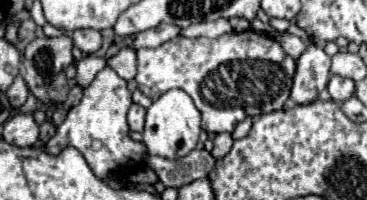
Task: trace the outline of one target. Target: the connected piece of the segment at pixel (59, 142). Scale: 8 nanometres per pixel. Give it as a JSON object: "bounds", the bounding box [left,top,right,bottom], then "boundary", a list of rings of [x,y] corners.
{"bounds":[44,66,146,180],"boundary":[[[106,66],[96,74],[92,84],[84,88],[82,100],[68,110],[66,120],[60,126],[56,126],[56,134],[46,142],[44,150],[56,156],[68,146],[76,148],[100,180],[108,180],[110,174],[142,170],[146,158],[146,146],[130,138],[130,126],[126,122],[130,104],[132,96],[126,86],[126,80]]]}

